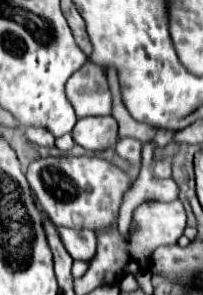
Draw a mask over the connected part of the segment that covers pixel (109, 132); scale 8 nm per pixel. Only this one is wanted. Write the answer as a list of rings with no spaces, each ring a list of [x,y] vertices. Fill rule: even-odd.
[[[112,116],[106,118],[80,118],[72,130],[72,138],[86,150],[98,152],[116,144],[118,124]]]

